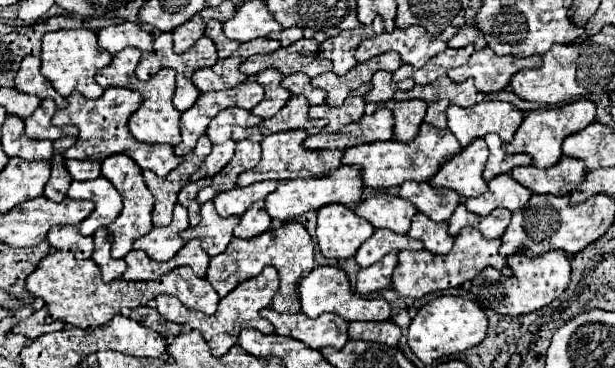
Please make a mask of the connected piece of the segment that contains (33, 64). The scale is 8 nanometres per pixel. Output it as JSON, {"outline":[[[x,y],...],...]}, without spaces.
{"outline":[[[28,55],[22,65],[20,65],[20,71],[16,75],[16,89],[22,91],[22,93],[28,93],[28,95],[36,95],[40,99],[54,99],[56,105],[62,109],[68,105],[68,101],[62,97],[62,95],[56,95],[52,83],[42,77],[40,73],[40,57],[32,57]]]}

